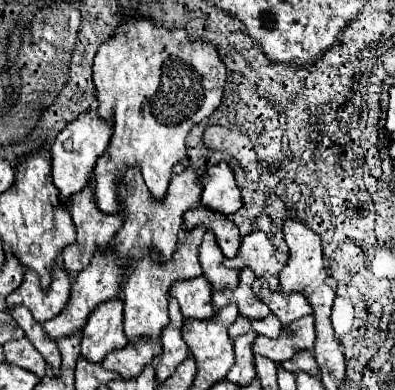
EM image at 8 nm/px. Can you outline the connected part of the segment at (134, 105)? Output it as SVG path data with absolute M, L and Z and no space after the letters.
M134 19L116 29L116 35L100 45L94 57L94 85L98 97L98 115L106 121L114 123L110 147L102 159L98 159L98 167L94 167L94 197L96 205L106 215L120 213L118 193L122 187L122 173L130 167L136 167L152 197L162 201L172 177L172 167L186 159L186 135L194 127L194 123L212 115L222 99L226 69L218 57L214 45L204 41L194 41L186 35L186 31L166 31L152 25L150 19Z

